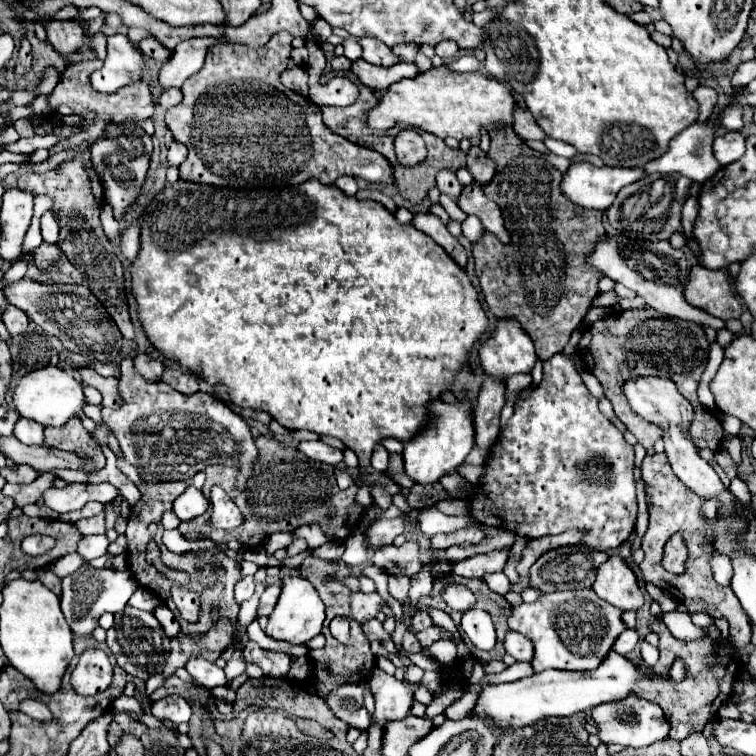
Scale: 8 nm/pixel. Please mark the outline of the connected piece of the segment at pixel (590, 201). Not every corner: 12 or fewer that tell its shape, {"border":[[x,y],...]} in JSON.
{"border":[[579,160],[563,174],[573,204],[607,210],[641,168],[595,168]]}

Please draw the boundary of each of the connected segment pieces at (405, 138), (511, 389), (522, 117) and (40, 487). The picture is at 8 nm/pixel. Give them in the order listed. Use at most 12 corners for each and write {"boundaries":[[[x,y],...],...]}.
{"boundaries":[[[415,128],[395,138],[397,160],[423,160],[425,142]],[[516,374],[506,382],[506,399],[532,383],[531,374]],[[515,106],[513,130],[523,140],[545,140],[529,110]],[[53,472],[37,476],[31,484],[5,484],[3,494],[17,506],[35,504],[55,486]]]}

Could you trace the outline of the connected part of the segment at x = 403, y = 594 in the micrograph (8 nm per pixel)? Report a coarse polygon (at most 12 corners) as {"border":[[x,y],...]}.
{"border":[[403,575],[388,577],[388,592],[406,604],[411,580]]}

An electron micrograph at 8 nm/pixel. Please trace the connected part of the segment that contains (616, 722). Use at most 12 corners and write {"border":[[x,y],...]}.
{"border":[[635,694],[591,712],[603,744],[667,738],[663,710]]}

